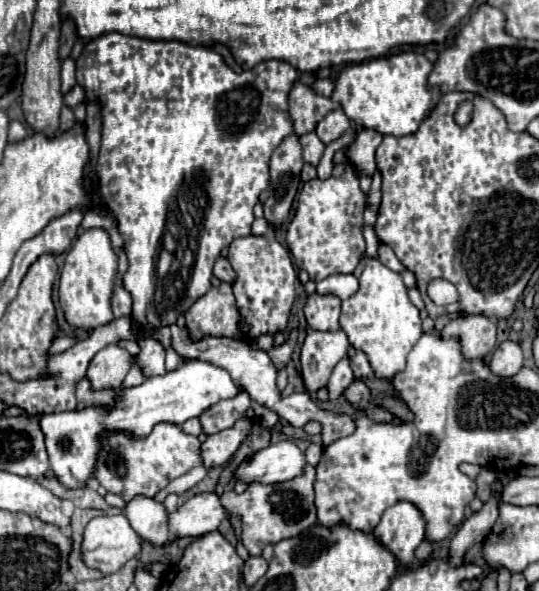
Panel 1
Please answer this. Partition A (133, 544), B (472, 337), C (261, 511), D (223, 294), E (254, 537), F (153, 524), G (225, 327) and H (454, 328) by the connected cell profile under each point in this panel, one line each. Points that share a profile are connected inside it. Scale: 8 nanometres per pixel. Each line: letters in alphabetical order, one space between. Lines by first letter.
A
B H
C E
D G
F

